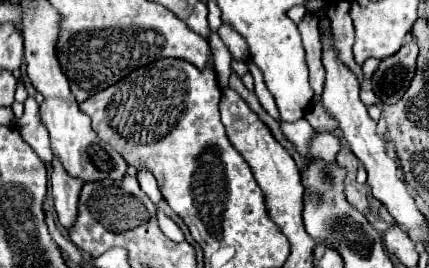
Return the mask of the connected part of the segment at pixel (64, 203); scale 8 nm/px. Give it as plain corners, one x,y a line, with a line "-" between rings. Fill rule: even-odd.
54,157
50,183
52,183
56,213
58,213
58,223
66,231
70,231
72,223
76,223
76,215
78,215
78,195
82,189
82,181
70,177
64,171
64,167
58,163
58,159

